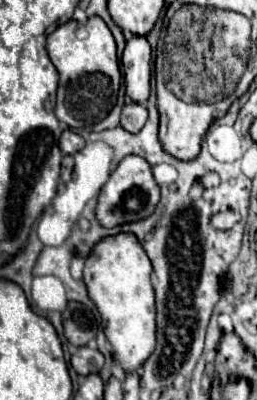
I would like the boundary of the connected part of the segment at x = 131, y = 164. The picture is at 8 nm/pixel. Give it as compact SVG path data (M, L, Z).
M125 156L119 162L119 166L111 172L111 178L107 180L107 184L101 188L99 202L97 202L97 220L107 228L113 228L125 222L135 222L151 216L157 202L159 202L159 186L153 178L149 162L145 162L145 158L141 156Z

